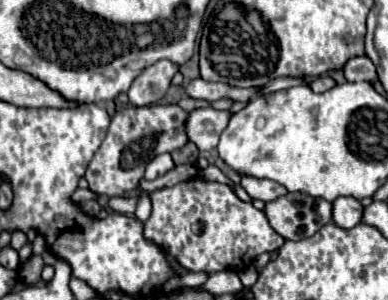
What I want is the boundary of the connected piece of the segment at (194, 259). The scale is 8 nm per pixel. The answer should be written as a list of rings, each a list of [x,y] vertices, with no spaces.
[[[193,177],[173,187],[157,191],[141,191],[131,197],[113,197],[108,202],[115,212],[135,210],[138,197],[147,195],[153,205],[153,213],[145,223],[145,237],[157,243],[163,251],[177,257],[177,261],[189,271],[215,273],[223,269],[243,271],[261,253],[277,251],[285,239],[275,233],[263,211],[251,203],[243,203],[227,185]]]

